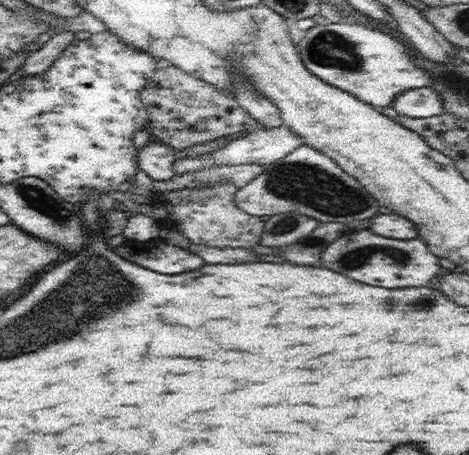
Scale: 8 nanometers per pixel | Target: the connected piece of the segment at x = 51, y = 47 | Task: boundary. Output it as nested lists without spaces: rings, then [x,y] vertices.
[[[62,31],[54,35],[50,41],[43,44],[39,50],[29,52],[25,59],[25,64],[19,69],[23,70],[22,76],[43,73],[47,71],[53,62],[61,55],[61,52],[81,34],[75,32]]]

